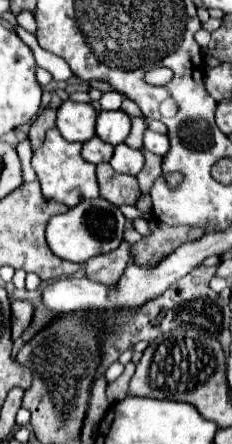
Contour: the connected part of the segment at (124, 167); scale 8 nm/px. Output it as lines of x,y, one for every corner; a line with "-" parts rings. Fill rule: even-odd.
127,144
115,146
115,154
111,158
111,166
113,166
115,172
135,176
143,168
143,162
145,162
145,158
143,158
143,154
139,150
129,148

